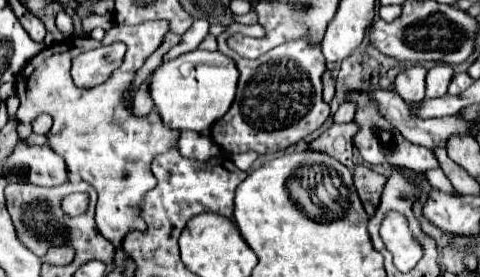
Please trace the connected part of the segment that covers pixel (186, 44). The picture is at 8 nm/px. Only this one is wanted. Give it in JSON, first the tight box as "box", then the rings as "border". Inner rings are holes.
{"box":[165,20,209,60],"border":[[[195,20],[195,22],[191,24],[191,28],[183,34],[181,42],[179,42],[177,46],[173,46],[173,48],[165,54],[165,60],[171,60],[171,58],[175,58],[175,56],[179,56],[179,54],[185,54],[185,52],[195,50],[195,48],[199,46],[199,42],[207,36],[207,32],[209,32],[209,22],[207,22],[207,20]]]}

